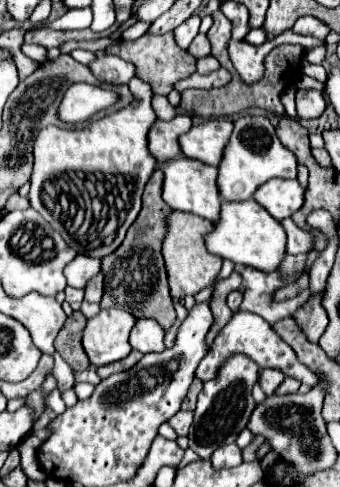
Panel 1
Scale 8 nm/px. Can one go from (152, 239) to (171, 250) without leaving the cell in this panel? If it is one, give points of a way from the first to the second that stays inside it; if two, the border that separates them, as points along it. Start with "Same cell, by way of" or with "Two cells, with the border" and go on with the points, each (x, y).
Two cells, with the border (173, 211), (170, 212), (167, 217), (167, 232), (164, 236), (161, 249), (164, 264), (166, 267), (168, 284), (170, 287), (170, 294), (173, 298)

